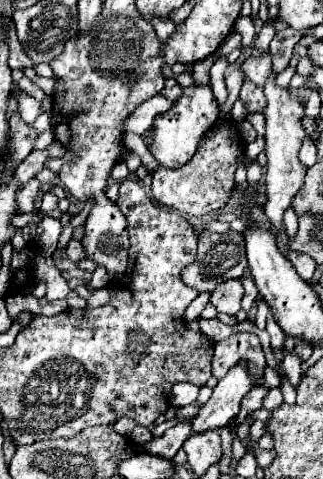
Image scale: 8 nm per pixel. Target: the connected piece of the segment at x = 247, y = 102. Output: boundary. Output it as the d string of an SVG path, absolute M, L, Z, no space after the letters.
M244 80L240 90L240 100L250 112L262 112L266 106L266 98L262 92L262 86L256 86L252 80Z

